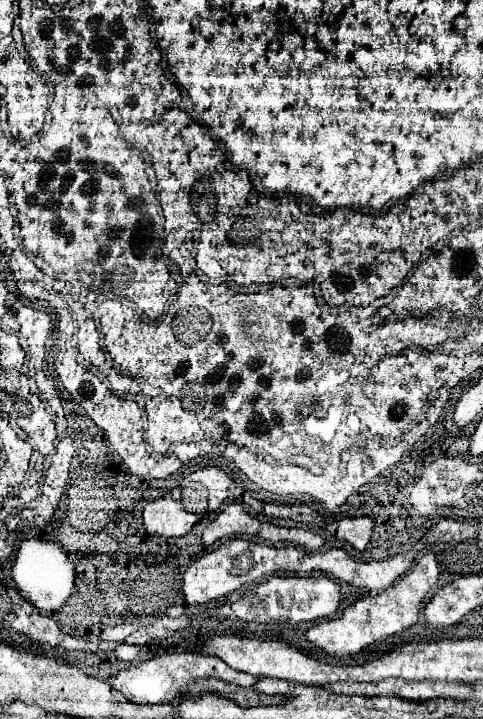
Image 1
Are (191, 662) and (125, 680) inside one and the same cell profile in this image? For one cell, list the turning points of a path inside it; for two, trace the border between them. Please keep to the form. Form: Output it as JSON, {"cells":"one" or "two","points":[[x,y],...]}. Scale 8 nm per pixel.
{"cells":"one","points":[[159,672]]}

